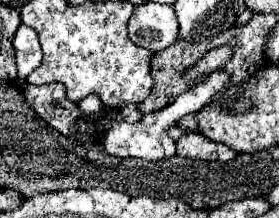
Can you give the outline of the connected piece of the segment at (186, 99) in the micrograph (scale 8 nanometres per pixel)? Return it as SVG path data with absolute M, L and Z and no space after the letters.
M211 73L207 77L205 83L201 85L195 85L191 87L189 91L185 91L179 99L175 99L171 105L167 105L165 109L161 111L155 111L155 113L149 113L149 115L143 115L143 119L139 123L123 123L123 121L113 121L111 127L105 131L103 135L103 147L109 155L113 157L121 157L121 159L127 159L127 157L137 157L137 159L145 159L145 161L159 161L159 159L165 159L165 157L173 157L175 155L175 141L167 135L167 131L171 127L175 127L179 123L181 117L189 115L189 113L195 113L199 111L201 107L209 105L213 95L219 91L219 89L225 89L229 85L227 81L227 73Z

